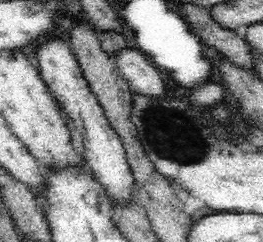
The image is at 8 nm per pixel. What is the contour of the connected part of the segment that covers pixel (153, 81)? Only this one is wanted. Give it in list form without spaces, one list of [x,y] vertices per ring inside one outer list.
[[[125,48],[117,53],[117,71],[126,79],[131,91],[149,99],[165,97],[165,83],[157,66],[136,48]]]

